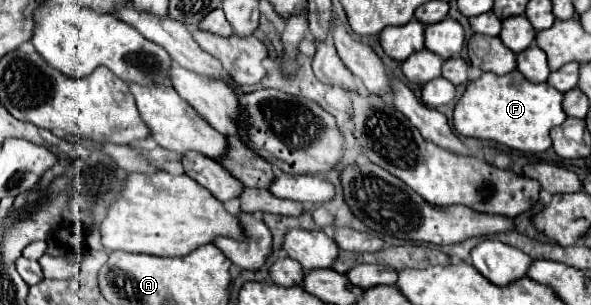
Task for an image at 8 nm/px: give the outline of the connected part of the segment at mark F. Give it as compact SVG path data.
M515 69L507 75L483 73L477 81L471 81L455 105L453 127L463 137L495 141L525 153L543 153L551 147L551 127L561 125L565 119L563 95L549 83L529 83Z

